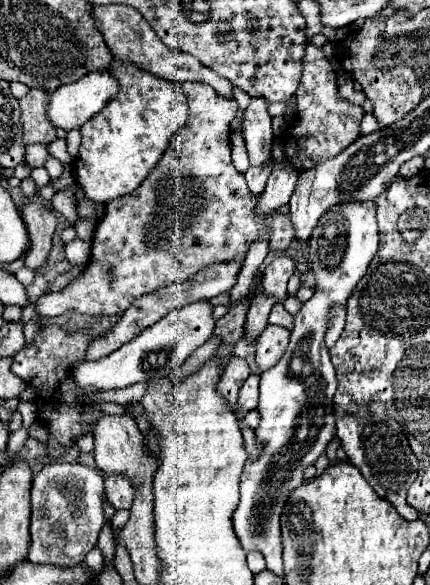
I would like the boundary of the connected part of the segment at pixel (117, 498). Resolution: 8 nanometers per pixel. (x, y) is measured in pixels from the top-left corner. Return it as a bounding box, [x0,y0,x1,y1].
[106,474,134,510]

